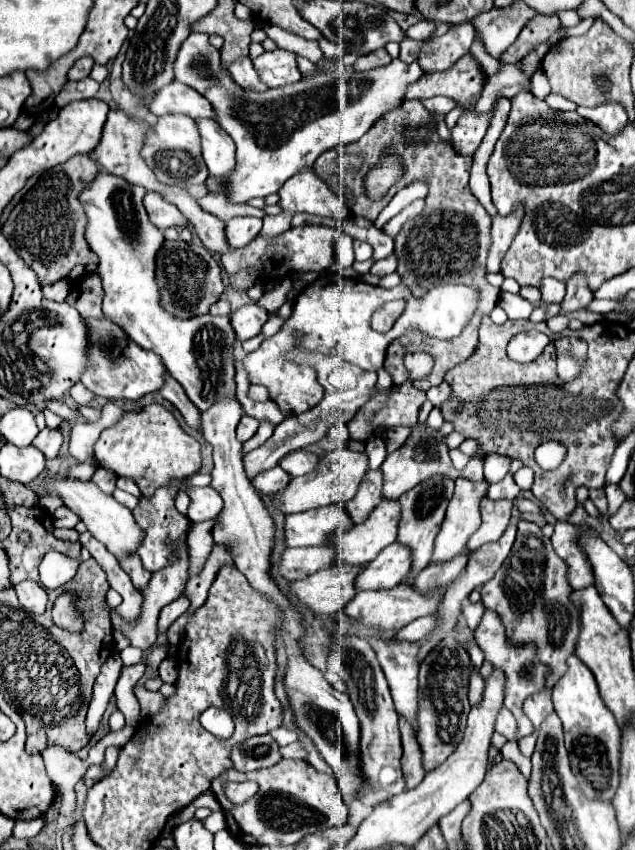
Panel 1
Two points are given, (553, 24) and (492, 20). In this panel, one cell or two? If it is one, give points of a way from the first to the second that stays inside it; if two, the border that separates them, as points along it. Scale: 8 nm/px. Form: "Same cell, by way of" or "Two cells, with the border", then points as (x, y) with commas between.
Two cells, with the border (511, 46), (517, 40), (519, 33), (521, 33), (521, 31), (526, 27), (526, 24), (530, 22), (530, 20), (534, 18), (535, 15), (538, 14)

